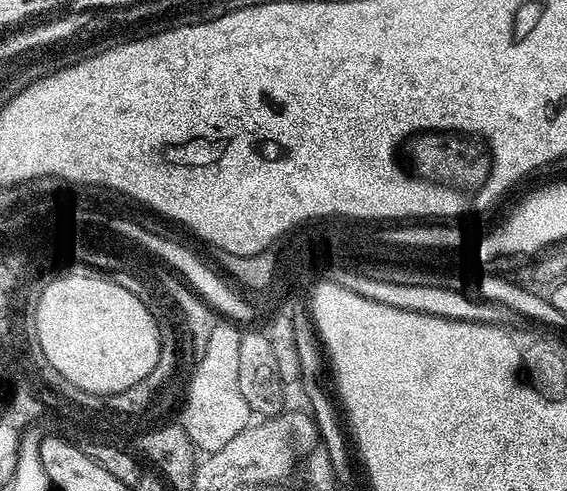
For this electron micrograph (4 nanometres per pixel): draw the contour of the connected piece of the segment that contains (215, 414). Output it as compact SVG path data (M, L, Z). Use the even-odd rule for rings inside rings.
M218 323L216 332L209 341L209 353L205 353L205 361L201 361L201 369L197 369L197 381L193 381L193 397L189 397L189 413L185 413L185 421L189 421L189 433L192 439L197 437L201 445L209 445L209 449L217 451L217 445L226 446L232 438L251 424L251 414L247 402L239 392L239 343L242 330L233 323Z

